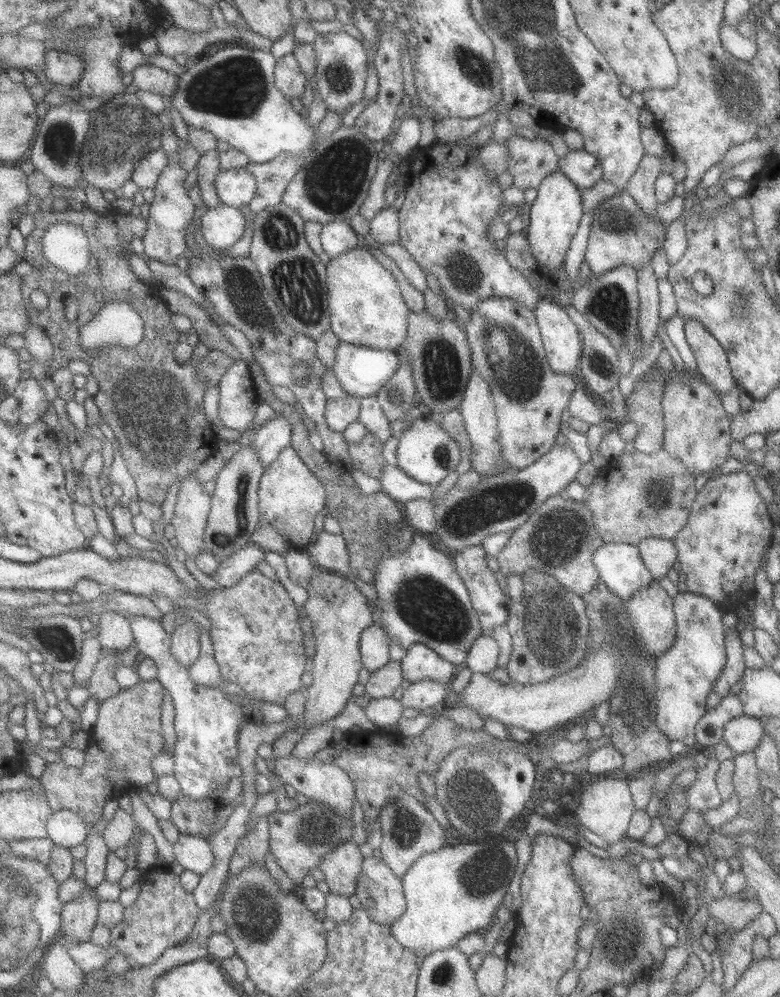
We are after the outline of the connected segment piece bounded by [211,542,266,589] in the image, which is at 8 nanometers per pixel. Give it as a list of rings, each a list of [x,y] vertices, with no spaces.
[[[251,542],[222,559],[219,570],[211,578],[220,588],[235,586],[246,574],[253,572],[263,560],[266,560],[266,550]]]

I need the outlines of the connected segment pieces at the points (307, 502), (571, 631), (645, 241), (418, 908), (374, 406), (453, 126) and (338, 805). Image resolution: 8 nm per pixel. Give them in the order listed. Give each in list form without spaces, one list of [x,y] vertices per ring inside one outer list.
[[[287,447],[275,463],[269,465],[261,479],[260,524],[276,526],[288,541],[297,546],[309,545],[309,540],[315,537],[317,514],[327,506],[326,493],[326,484],[315,476],[296,449]]]
[[[528,570],[523,576],[523,583],[525,593],[520,601],[510,600],[510,615],[505,624],[513,639],[513,657],[507,665],[507,672],[509,672],[511,681],[517,684],[547,683],[557,676],[569,674],[575,668],[579,668],[589,654],[590,617],[585,608],[584,597],[567,590],[550,573]]]
[[[621,190],[619,194],[611,197],[611,199],[605,200],[603,205],[599,205],[599,207],[593,211],[593,229],[591,229],[591,235],[589,235],[585,261],[589,264],[595,276],[605,274],[606,272],[623,266],[629,266],[637,272],[641,269],[641,265],[647,263],[653,253],[659,247],[662,247],[665,241],[665,233],[666,230],[663,229],[659,221],[655,218],[643,216],[642,210],[635,205],[633,198]]]
[[[507,838],[507,842],[503,840],[503,842],[497,842],[497,844],[469,844],[469,842],[465,842],[465,844],[448,844],[448,846],[443,847],[441,850],[423,855],[402,878],[407,906],[404,914],[390,925],[395,940],[397,940],[399,944],[403,944],[405,948],[409,948],[418,957],[426,957],[435,952],[447,950],[447,948],[457,947],[458,942],[461,939],[465,939],[466,936],[485,931],[494,922],[495,914],[497,914],[499,906],[501,906],[501,904],[507,904],[508,902],[509,884],[511,884],[511,880],[513,880],[513,876],[515,876],[517,864],[519,864],[518,851],[520,850],[515,848],[514,839],[511,838],[511,840],[509,840],[509,838]]]
[[[378,395],[360,399],[361,408],[358,421],[364,424],[373,436],[381,442],[387,442],[394,434],[392,422],[384,413],[382,404],[378,401]]]
[[[496,108],[486,112],[478,118],[443,118],[440,123],[435,123],[433,130],[435,132],[436,142],[458,141],[467,138],[477,132],[480,127],[493,126],[499,118],[499,112]]]
[[[290,754],[274,758],[273,770],[274,776],[280,778],[285,785],[291,785],[296,793],[305,796],[308,800],[327,806],[344,818],[350,818],[353,814],[353,806],[358,795],[350,773],[342,769],[340,765],[327,764],[315,755],[308,759],[297,759]]]

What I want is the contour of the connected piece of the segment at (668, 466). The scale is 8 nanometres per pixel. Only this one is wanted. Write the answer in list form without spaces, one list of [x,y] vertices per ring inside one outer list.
[[[663,448],[647,454],[624,450],[598,471],[589,489],[590,495],[583,503],[593,512],[598,533],[607,543],[623,544],[650,538],[671,541],[686,523],[696,495],[694,476]]]

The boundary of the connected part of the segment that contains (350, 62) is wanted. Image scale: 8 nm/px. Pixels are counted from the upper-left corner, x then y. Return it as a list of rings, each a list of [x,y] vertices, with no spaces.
[[[347,32],[319,34],[313,43],[316,50],[316,88],[327,110],[344,112],[354,104],[359,104],[365,98],[365,86],[367,86],[367,61],[369,56],[366,45],[361,40],[353,38]]]

